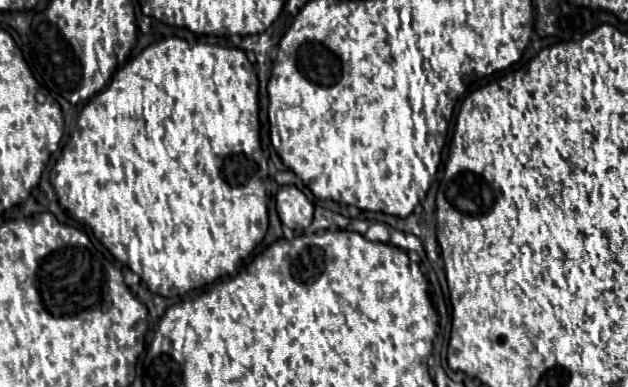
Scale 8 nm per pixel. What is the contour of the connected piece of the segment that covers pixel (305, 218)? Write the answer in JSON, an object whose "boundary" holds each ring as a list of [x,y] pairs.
{"boundary":[[[285,185],[277,193],[277,213],[283,225],[303,231],[313,221],[313,203],[295,185]]]}

